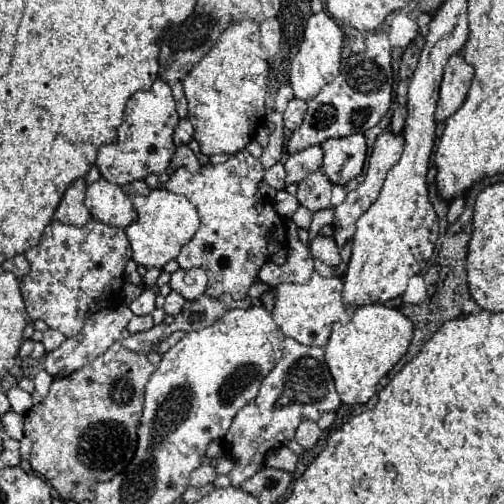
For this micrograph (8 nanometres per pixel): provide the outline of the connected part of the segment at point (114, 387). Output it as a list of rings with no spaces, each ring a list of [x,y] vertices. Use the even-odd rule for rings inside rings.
[[[114,343],[94,363],[88,363],[68,377],[54,379],[48,395],[24,415],[24,435],[32,443],[30,467],[40,473],[64,501],[94,501],[94,487],[100,481],[110,481],[118,471],[130,465],[138,447],[138,425],[142,419],[146,383],[154,371],[156,367],[146,355]]]

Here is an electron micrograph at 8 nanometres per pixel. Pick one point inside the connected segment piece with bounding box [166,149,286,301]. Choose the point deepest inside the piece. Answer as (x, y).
(238, 232)

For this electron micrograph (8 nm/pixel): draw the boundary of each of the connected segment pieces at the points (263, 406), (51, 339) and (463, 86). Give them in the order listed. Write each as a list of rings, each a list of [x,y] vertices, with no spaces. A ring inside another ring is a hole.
[[[286,337],[284,341],[284,357],[274,365],[274,369],[264,377],[260,393],[254,401],[246,403],[234,417],[230,431],[226,433],[226,443],[230,453],[236,457],[234,469],[228,473],[234,487],[240,487],[250,475],[254,475],[262,465],[262,455],[266,449],[284,445],[294,439],[296,427],[302,419],[318,421],[322,413],[336,411],[340,407],[338,393],[334,389],[332,375],[324,361],[322,347],[310,347],[296,343]]]
[[[46,329],[46,331],[44,331],[42,345],[44,345],[44,349],[50,353],[50,351],[58,349],[58,347],[60,347],[60,343],[62,343],[64,339],[66,339],[66,337],[64,337],[60,331],[56,331],[56,329]]]
[[[462,51],[454,53],[444,67],[444,79],[440,85],[440,97],[436,107],[438,121],[448,119],[464,103],[472,79],[474,79],[474,67],[466,63]]]

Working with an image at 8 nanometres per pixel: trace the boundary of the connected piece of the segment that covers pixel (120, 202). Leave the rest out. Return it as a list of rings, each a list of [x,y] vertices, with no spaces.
[[[98,179],[88,185],[84,205],[92,211],[92,215],[104,223],[126,227],[136,219],[136,211],[130,203],[130,199],[124,195],[124,191],[106,181]]]

